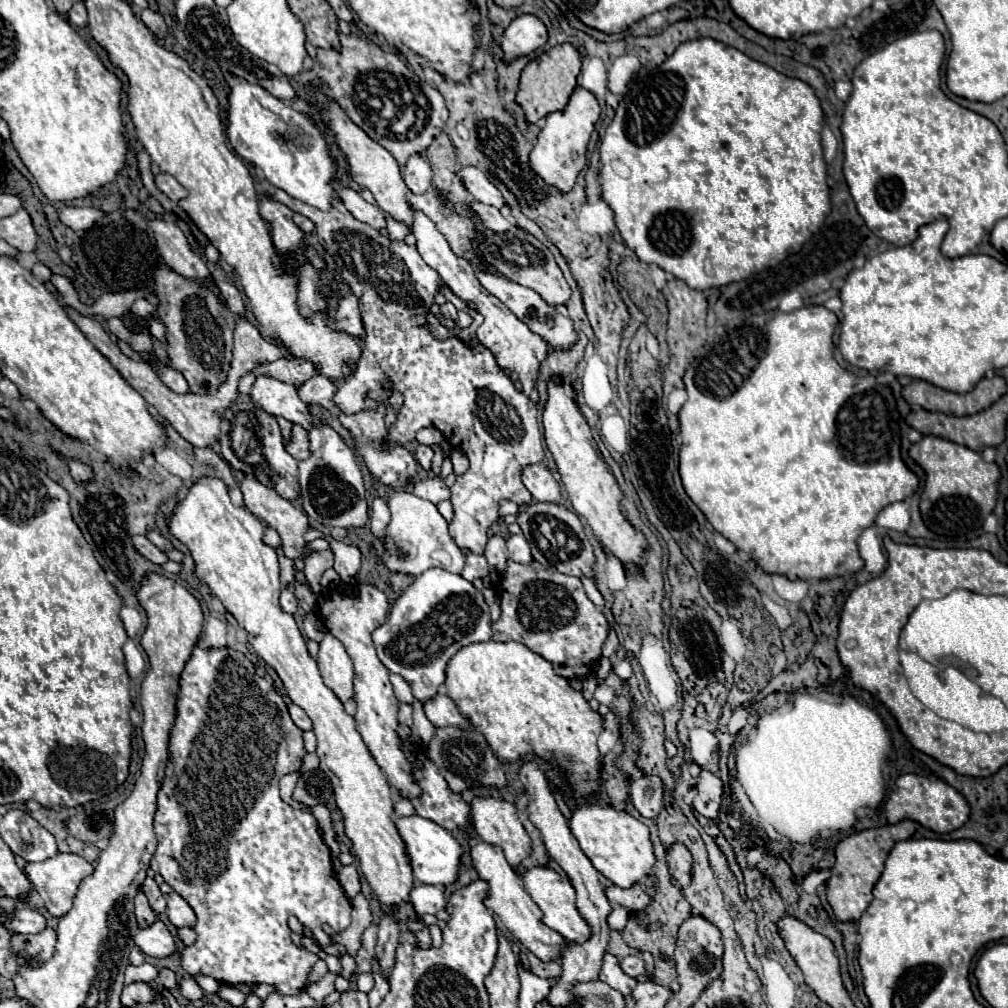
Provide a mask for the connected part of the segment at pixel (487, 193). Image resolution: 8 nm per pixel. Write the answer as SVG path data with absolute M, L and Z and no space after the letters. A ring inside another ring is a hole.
M472 166L458 168L456 174L462 180L464 188L474 196L474 200L488 204L488 206L496 206L496 208L502 208L506 204L498 188L486 178L486 174L478 172L478 168L472 168Z

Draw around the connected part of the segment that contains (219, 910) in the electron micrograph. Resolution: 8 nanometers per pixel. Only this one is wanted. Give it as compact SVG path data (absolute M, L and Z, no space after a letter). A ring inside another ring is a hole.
M194 648L182 676L180 676L180 692L178 692L178 718L176 724L172 728L170 734L170 758L166 764L166 778L162 782L162 788L158 792L158 812L154 816L154 830L156 830L156 838L158 838L158 848L150 860L150 868L154 872L160 872L164 882L178 894L182 896L190 908L196 912L196 924L192 926L192 930L196 932L196 942L192 946L186 946L180 952L180 962L182 968L188 974L206 974L212 976L214 980L218 980L220 984L246 984L246 986L258 986L258 984L268 984L272 986L278 994L282 996L296 996L298 992L302 992L308 984L308 974L312 970L312 966L318 962L318 956L312 954L310 950L304 948L296 948L290 942L290 928L286 924L288 916L294 914L304 926L308 926L314 934L314 940L320 944L320 948L326 948L330 944L334 944L332 936L324 930L324 926L330 926L334 934L344 932L350 926L350 910L352 904L348 900L348 896L344 894L334 866L332 866L332 858L330 858L330 850L324 844L322 836L318 834L318 822L312 814L302 812L292 808L290 804L282 802L280 798L280 790L278 790L278 780L294 770L300 770L302 760L306 756L304 752L304 744L302 744L302 730L290 720L288 708L282 700L282 696L274 690L272 682L260 678L254 670L254 664L240 652L230 650L230 648L222 648L222 650L202 650L202 648ZM238 804L252 804L252 808L238 820Z

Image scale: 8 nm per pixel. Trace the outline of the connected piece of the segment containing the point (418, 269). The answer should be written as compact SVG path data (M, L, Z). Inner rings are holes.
M276 190L272 198L288 206L292 212L310 218L316 224L318 242L326 252L330 252L330 256L336 262L336 268L340 270L340 276L350 286L352 294L358 298L360 304L368 336L364 340L364 350L356 372L338 386L336 394L332 396L332 402L344 414L358 414L362 410L376 410L390 398L390 390L396 390L398 394L402 394L404 402L400 406L402 410L398 412L396 422L388 428L384 442L408 444L414 442L414 436L420 428L434 426L448 438L448 442L452 442L452 448L464 450L466 458L470 460L470 468L466 474L458 476L454 486L450 488L454 518L450 520L448 530L458 548L482 556L488 540L486 530L492 522L500 518L498 502L502 498L512 500L520 506L532 502L530 492L524 488L520 480L520 472L524 464L538 464L544 460L544 448L540 444L540 428L536 420L536 404L524 392L518 392L514 388L512 380L498 366L496 356L484 344L480 344L476 336L470 342L466 342L458 336L440 340L432 334L428 326L428 310L432 308L436 294L446 284L438 276L438 272L434 272L422 260L416 246L408 246L404 240L394 240L390 236L380 234L376 228L370 228L366 222L356 220L350 212L342 208L332 206L330 210L318 210L288 196L284 190Z

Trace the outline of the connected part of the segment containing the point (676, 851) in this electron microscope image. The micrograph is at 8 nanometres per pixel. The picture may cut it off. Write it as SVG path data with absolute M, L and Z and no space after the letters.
M674 844L668 850L668 868L672 874L672 882L678 886L678 882L690 874L690 866L692 866L692 856L686 850L684 844Z

